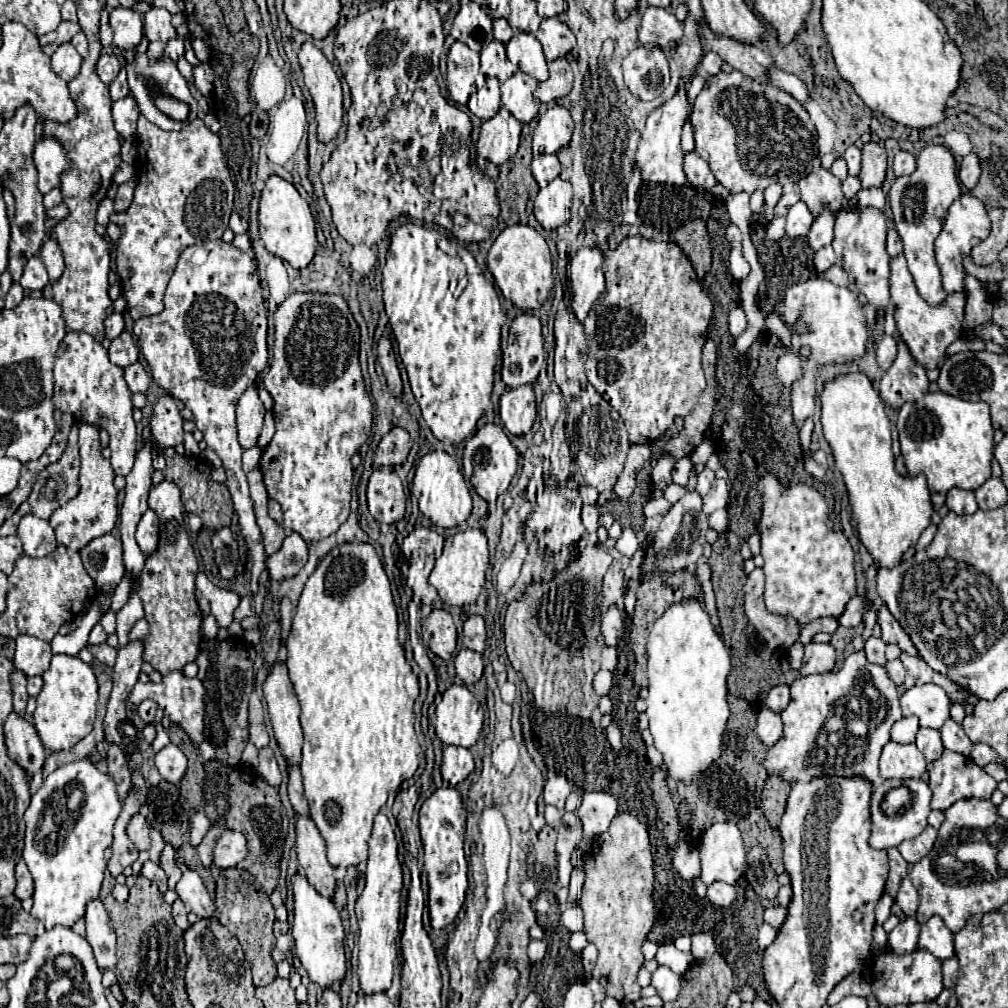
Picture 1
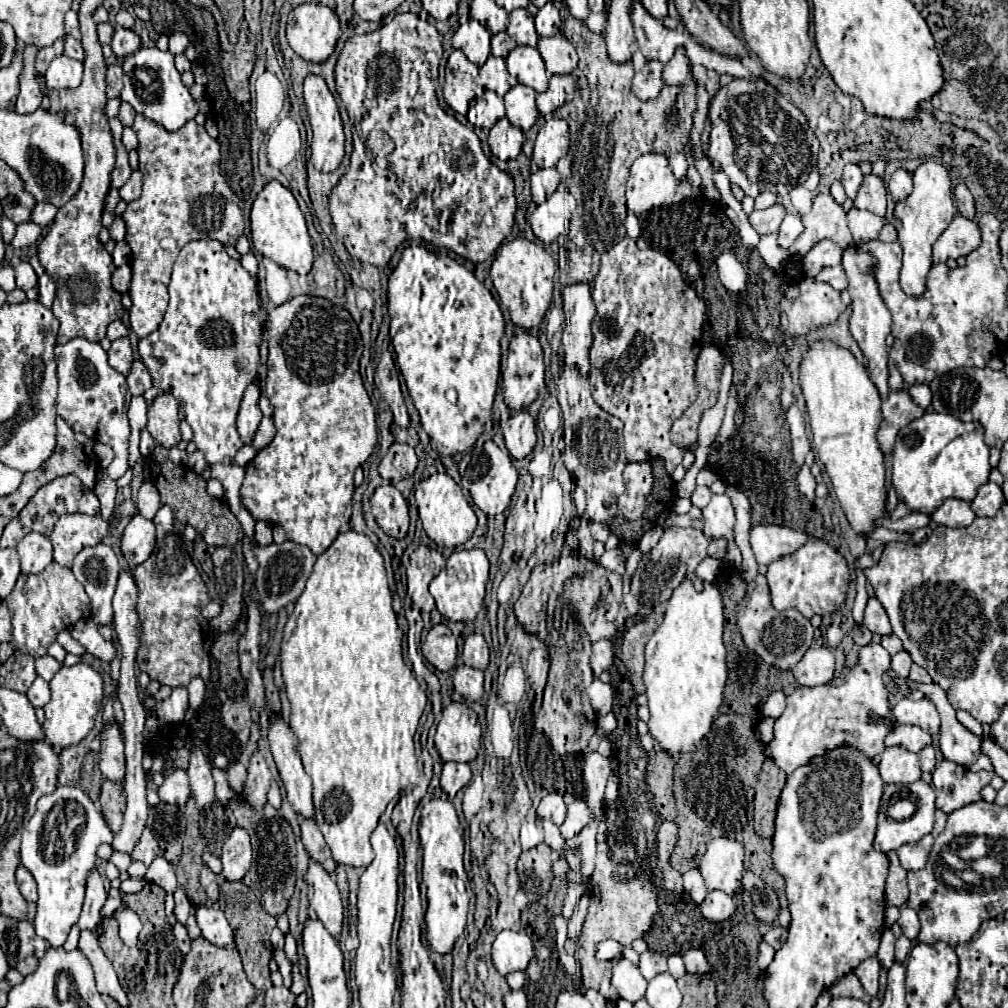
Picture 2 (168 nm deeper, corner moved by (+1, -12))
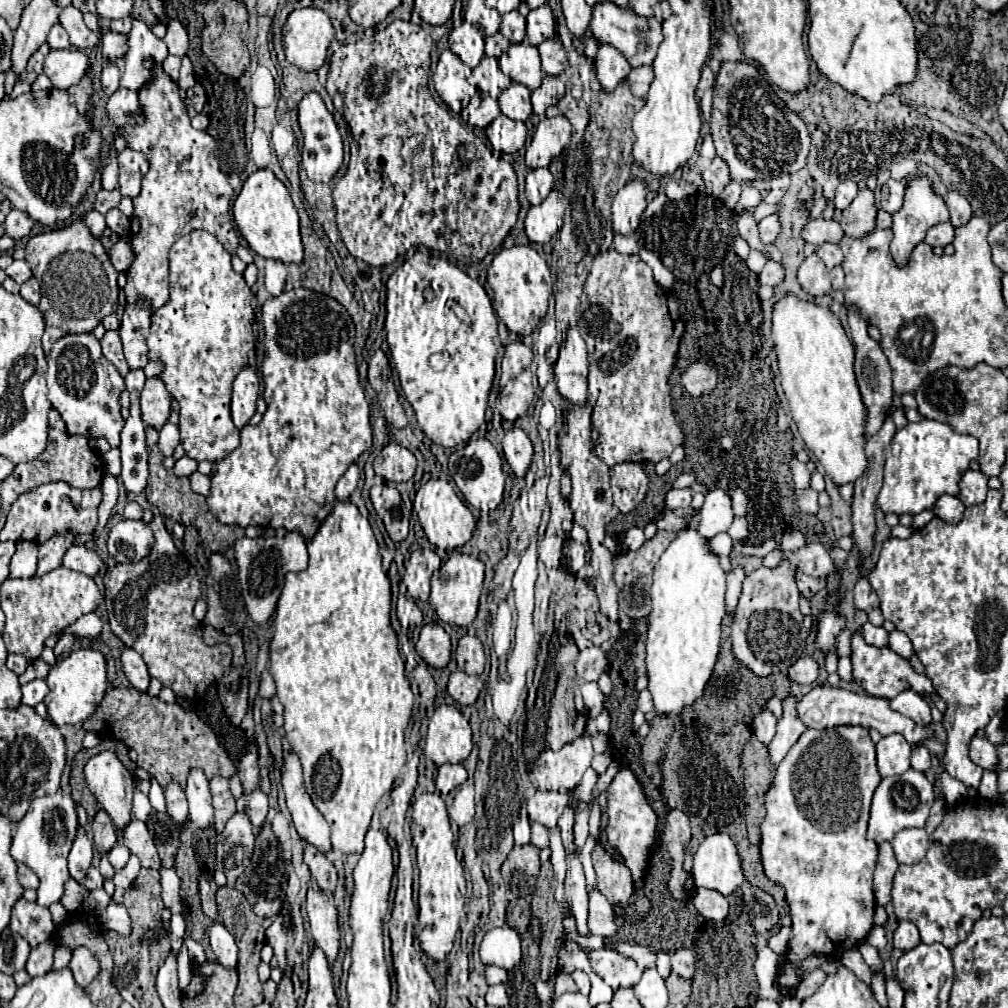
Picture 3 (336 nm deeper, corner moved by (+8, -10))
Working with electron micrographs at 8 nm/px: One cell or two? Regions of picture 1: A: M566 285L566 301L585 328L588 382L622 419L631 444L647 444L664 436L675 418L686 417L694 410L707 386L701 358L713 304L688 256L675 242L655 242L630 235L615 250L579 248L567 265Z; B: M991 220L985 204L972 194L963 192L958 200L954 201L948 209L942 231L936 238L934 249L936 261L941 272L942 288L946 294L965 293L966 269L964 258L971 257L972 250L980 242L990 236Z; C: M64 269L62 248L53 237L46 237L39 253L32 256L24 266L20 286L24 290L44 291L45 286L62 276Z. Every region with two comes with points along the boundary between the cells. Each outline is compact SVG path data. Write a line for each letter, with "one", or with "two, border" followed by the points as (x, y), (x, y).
A: two, border (604, 250), (601, 264), (604, 277), (603, 290), (585, 315), (583, 322)
B: one
C: two, border (39, 253), (45, 268), (49, 282)

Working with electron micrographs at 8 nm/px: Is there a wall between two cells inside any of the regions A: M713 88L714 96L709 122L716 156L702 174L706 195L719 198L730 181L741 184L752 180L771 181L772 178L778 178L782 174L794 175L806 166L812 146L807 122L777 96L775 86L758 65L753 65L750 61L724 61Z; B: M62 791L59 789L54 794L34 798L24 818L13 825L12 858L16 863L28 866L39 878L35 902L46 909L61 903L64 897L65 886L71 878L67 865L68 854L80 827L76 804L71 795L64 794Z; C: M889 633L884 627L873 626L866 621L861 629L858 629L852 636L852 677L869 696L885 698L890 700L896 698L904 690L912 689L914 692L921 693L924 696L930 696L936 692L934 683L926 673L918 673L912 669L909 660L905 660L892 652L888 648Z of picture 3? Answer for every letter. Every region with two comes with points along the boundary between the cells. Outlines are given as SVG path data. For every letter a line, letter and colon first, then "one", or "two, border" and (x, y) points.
A: two, border (716, 155), (727, 166), (731, 180)
B: one
C: two, border (861, 628), (862, 639), (867, 644), (879, 648), (887, 647)

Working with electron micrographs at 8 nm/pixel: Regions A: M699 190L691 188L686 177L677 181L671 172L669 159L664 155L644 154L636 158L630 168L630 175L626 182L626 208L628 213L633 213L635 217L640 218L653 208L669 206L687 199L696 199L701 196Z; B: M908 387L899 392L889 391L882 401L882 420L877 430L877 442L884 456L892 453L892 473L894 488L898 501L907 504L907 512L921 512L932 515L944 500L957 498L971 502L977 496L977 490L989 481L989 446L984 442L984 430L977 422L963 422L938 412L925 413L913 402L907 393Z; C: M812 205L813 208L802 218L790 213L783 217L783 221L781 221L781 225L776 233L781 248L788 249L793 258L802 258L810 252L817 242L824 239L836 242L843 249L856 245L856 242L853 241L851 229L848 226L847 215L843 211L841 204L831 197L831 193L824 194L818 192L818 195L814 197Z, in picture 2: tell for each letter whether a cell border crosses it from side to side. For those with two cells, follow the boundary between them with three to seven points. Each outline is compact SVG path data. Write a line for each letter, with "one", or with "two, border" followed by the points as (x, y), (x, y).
A: one
B: two, border (924, 413), (907, 423), (896, 434), (892, 452)
C: two, border (802, 218), (803, 228), (788, 248)

